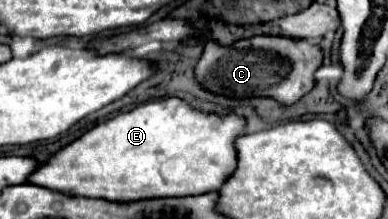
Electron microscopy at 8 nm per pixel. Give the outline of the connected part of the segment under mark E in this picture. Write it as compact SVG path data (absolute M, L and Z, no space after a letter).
M178 97L158 99L92 127L82 137L54 153L44 165L36 167L36 171L32 171L32 175L28 177L28 183L48 187L64 195L108 199L116 203L134 203L136 199L184 197L218 191L220 185L228 179L228 175L232 175L236 169L234 141L238 139L242 127L244 119L238 115L206 115L188 107Z

